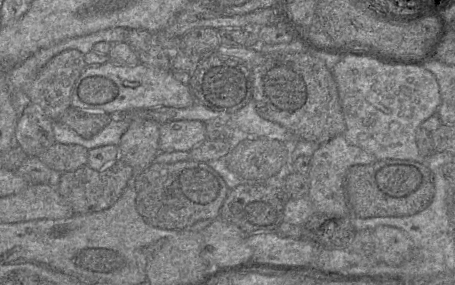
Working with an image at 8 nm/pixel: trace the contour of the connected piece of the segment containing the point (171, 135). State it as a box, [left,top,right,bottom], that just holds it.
[159,120,205,152]

